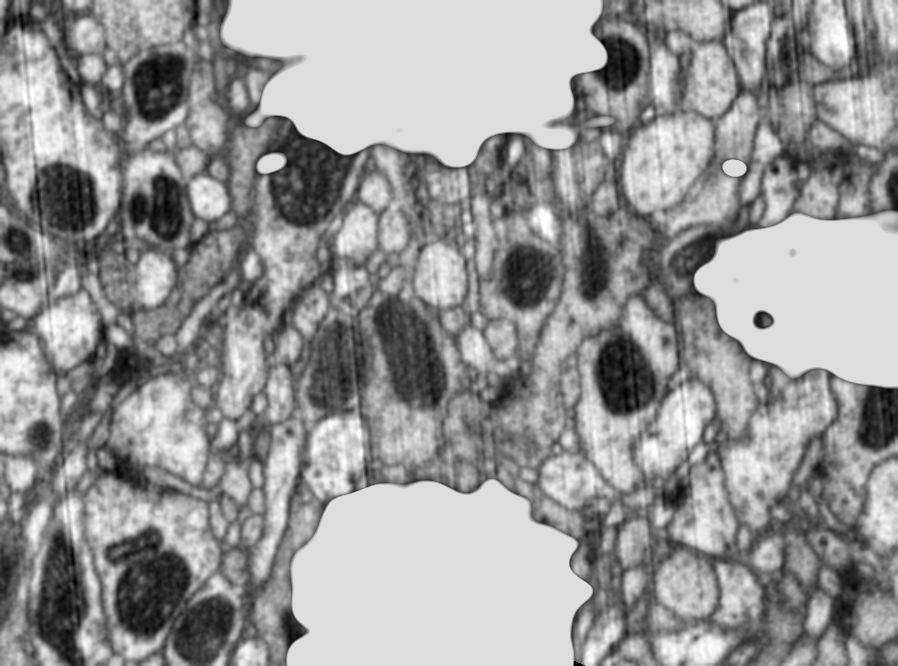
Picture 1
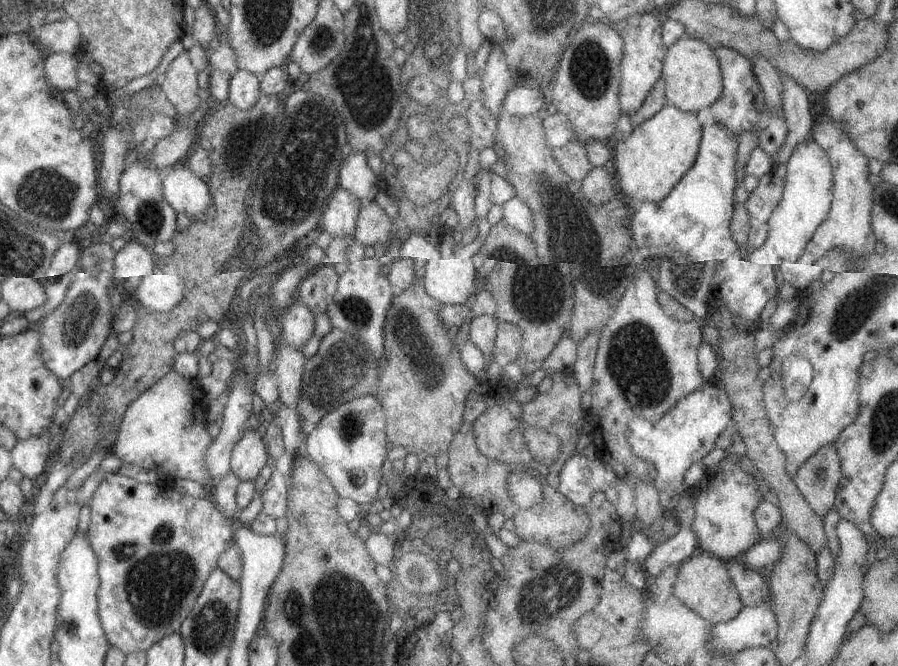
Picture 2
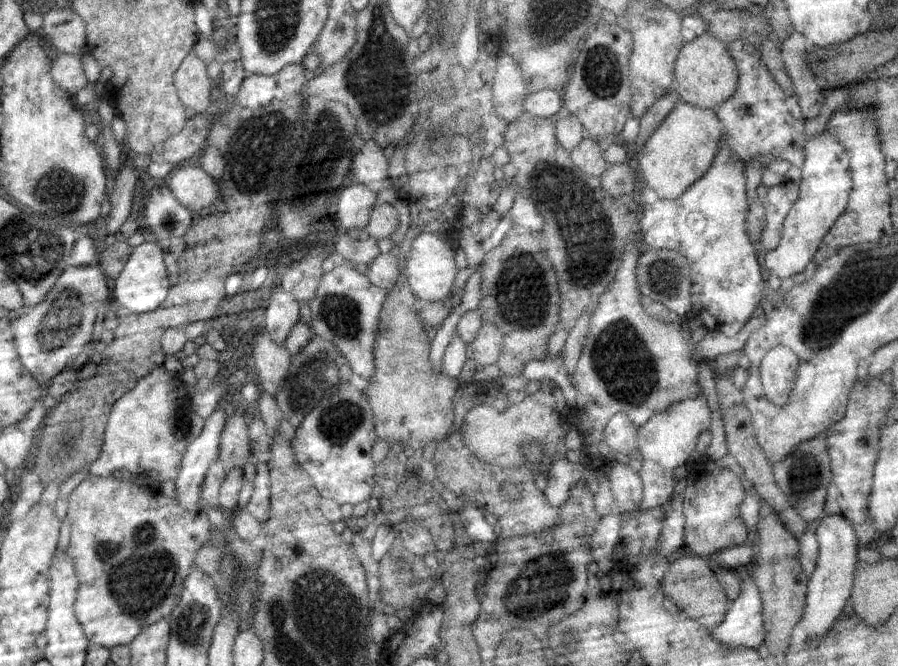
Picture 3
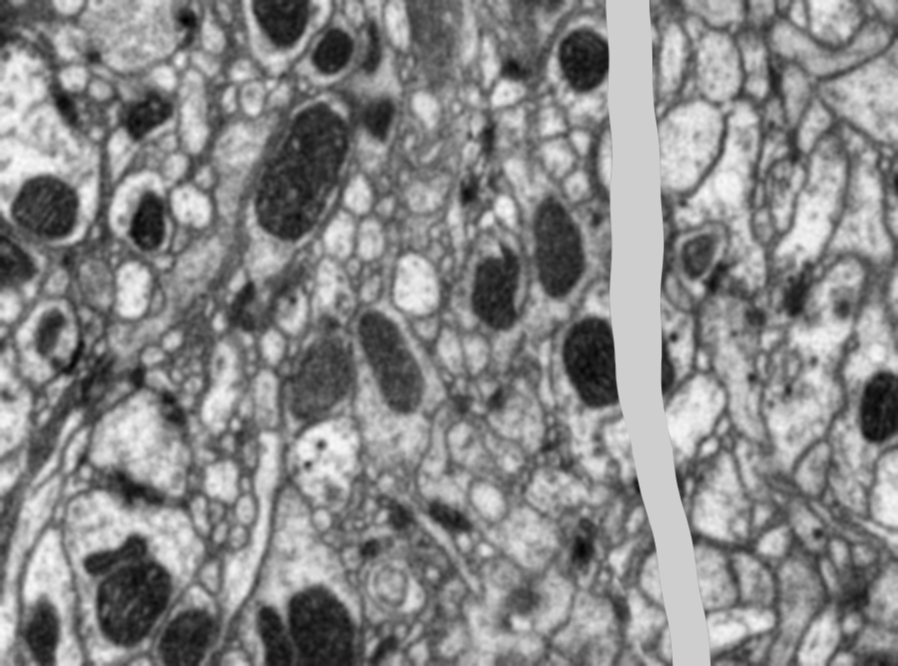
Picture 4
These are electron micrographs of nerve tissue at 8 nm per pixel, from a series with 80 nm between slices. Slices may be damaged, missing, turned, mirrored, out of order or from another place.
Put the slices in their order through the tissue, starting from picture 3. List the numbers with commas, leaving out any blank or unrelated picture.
3, 2, 4, 1

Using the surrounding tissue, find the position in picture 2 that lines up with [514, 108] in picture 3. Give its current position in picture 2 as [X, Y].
[499, 108]

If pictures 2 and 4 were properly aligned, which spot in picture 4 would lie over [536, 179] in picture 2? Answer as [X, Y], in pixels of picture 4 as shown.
[520, 172]

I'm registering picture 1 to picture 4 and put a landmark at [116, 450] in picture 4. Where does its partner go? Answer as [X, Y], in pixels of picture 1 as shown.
[132, 439]

